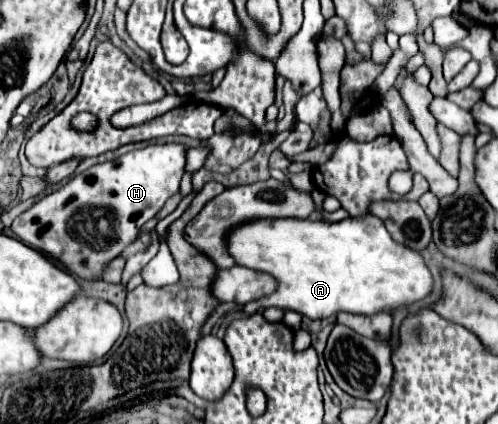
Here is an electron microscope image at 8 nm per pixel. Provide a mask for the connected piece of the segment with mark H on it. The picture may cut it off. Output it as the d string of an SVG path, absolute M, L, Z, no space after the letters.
M150 144L112 162L96 164L50 192L16 220L18 238L34 250L62 262L82 280L102 280L108 264L132 244L140 228L178 192L186 166L186 146Z

